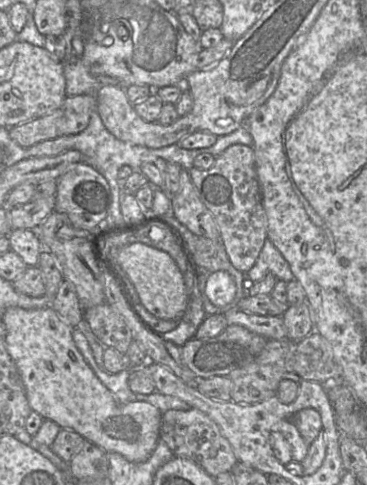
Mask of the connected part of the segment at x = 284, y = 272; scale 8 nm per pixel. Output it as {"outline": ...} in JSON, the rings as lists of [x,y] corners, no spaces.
{"outline":[[[267,239],[256,263],[245,275],[250,282],[257,282],[269,273],[278,280],[285,282],[290,282],[295,279],[288,262]]]}

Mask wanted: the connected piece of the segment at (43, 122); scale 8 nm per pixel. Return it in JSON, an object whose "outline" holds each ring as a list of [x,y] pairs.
{"outline":[[[94,93],[66,97],[52,113],[10,128],[9,137],[28,148],[59,136],[79,134],[88,126],[94,108]]]}

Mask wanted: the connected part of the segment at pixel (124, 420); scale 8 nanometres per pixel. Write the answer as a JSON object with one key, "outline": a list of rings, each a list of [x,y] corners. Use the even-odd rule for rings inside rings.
{"outline":[[[9,307],[3,323],[5,346],[20,373],[32,411],[80,434],[106,453],[119,453],[135,463],[151,456],[160,438],[162,412],[147,402],[120,403],[77,348],[73,328],[52,307]]]}

